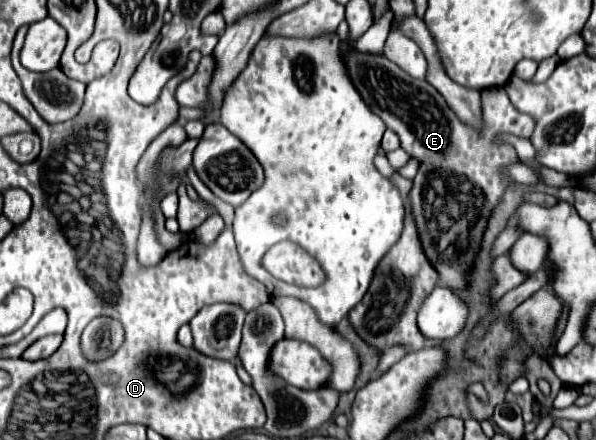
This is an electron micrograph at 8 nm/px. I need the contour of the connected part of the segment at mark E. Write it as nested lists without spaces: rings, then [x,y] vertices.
[[[353,50],[345,54],[345,60],[349,76],[363,100],[385,122],[385,126],[399,136],[403,142],[401,148],[421,162],[409,200],[429,262],[433,262],[445,286],[465,288],[465,276],[479,252],[487,218],[499,204],[505,186],[511,182],[507,176],[499,174],[499,168],[517,160],[515,148],[507,142],[497,142],[497,136],[515,134],[529,138],[533,132],[533,120],[511,106],[505,88],[485,88],[481,92],[485,128],[483,132],[477,132],[453,114],[443,96],[429,82],[409,78],[409,74],[385,56]]]

